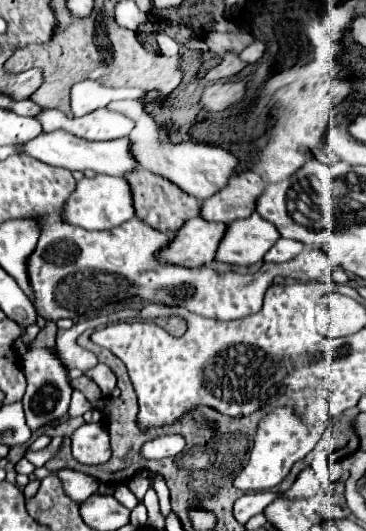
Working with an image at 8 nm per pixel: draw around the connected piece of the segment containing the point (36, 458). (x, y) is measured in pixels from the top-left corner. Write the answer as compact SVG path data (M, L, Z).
M58 436L58 438L54 438L54 440L50 442L48 448L44 448L44 450L40 450L40 452L32 452L32 450L28 452L28 450L26 450L23 457L30 460L30 462L38 468L38 466L44 466L44 464L60 450L60 446L62 446L62 438Z

